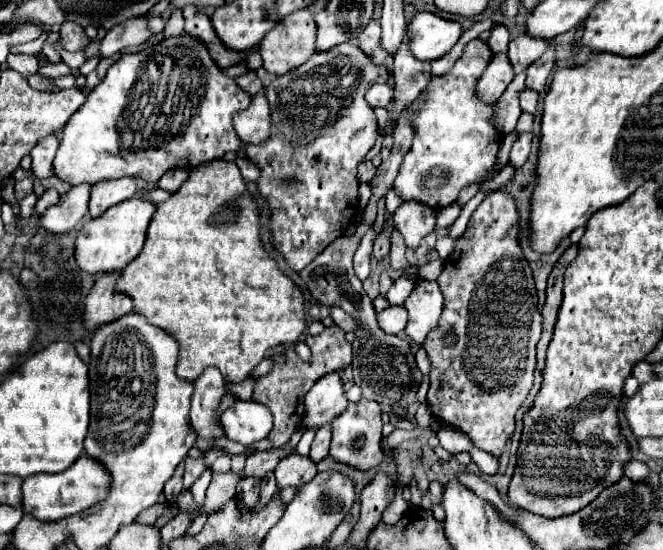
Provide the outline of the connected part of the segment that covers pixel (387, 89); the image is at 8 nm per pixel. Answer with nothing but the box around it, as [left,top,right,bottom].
[365,84,391,108]

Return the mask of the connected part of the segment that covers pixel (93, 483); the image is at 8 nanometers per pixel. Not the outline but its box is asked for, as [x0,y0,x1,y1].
[23,456,111,522]

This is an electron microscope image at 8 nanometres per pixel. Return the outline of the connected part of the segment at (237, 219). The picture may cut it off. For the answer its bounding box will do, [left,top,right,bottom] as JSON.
[117,160,305,382]

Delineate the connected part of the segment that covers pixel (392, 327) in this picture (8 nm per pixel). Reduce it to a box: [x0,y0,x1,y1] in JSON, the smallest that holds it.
[377,306,407,334]

